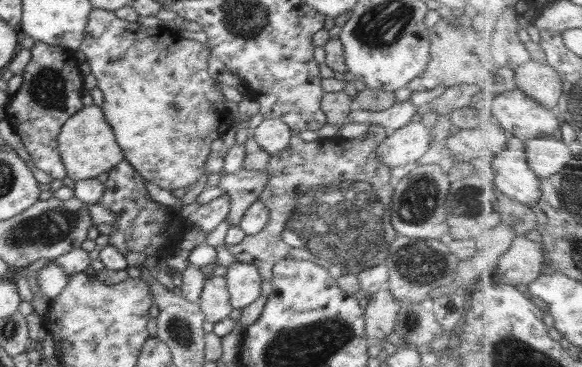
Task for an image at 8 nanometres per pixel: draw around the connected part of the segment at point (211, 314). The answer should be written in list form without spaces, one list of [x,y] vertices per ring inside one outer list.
[[[224,276],[207,277],[197,303],[208,322],[215,324],[229,317],[234,308],[230,303],[226,278]]]

